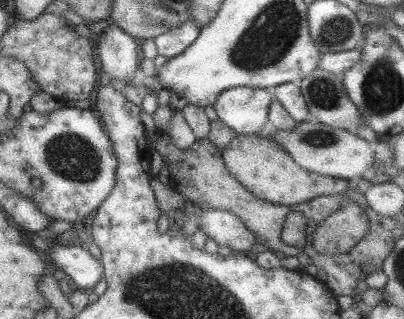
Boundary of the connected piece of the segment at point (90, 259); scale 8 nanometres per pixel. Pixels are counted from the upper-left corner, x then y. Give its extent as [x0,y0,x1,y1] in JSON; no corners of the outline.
[49,245,104,288]

